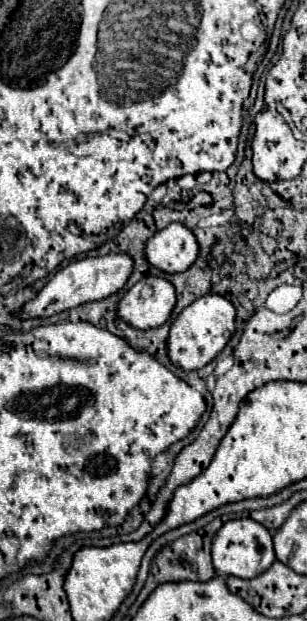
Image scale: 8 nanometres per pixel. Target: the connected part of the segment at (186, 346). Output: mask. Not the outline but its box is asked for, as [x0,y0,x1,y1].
[166,295,236,371]

